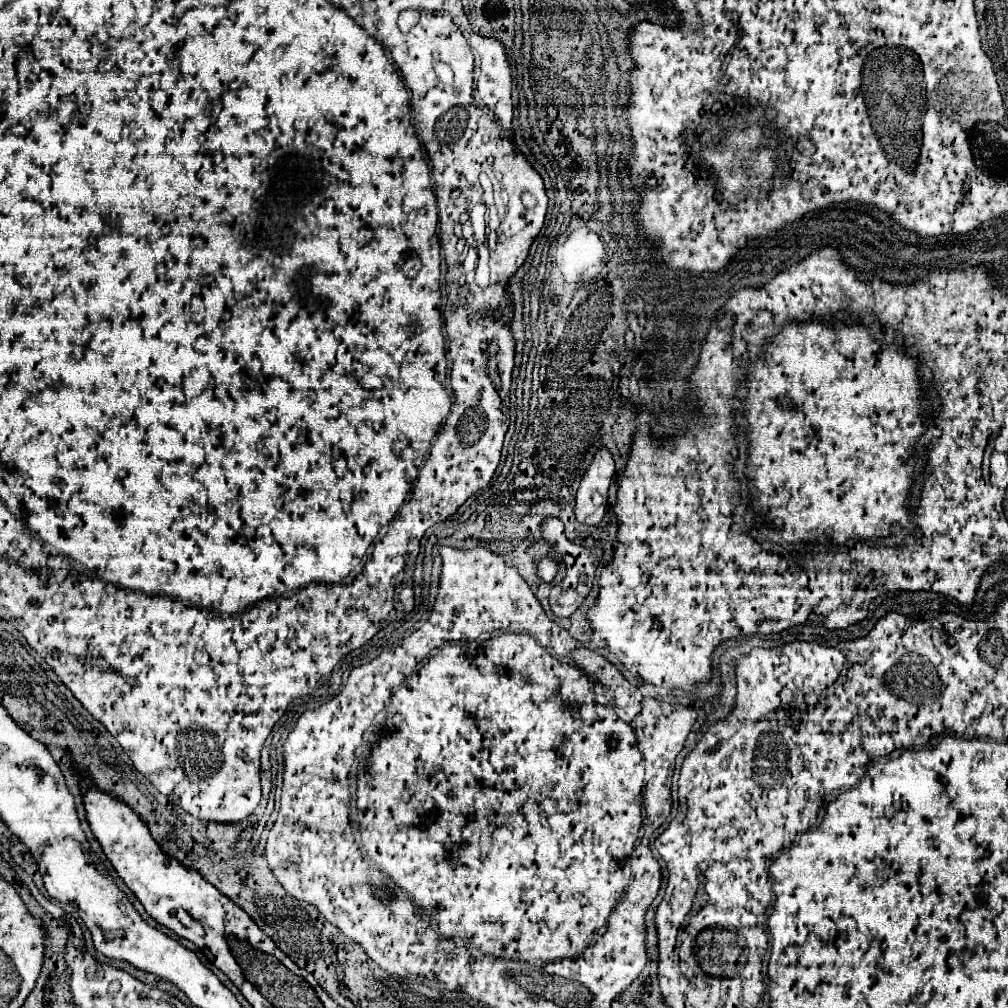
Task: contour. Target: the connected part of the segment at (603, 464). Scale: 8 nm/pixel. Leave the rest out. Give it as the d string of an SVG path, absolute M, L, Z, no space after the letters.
M600 448L576 494L576 506L574 506L574 516L578 522L586 524L586 526L596 526L604 514L606 514L606 496L608 496L608 488L612 482L612 474L614 474L614 460L610 450Z

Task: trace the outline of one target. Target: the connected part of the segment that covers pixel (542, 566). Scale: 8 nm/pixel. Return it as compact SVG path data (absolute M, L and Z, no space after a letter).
M544 556L540 562L538 562L538 578L542 578L544 582L554 582L554 578L556 578L556 574L558 574L558 562L556 560L552 560L552 558L548 558L548 556Z

